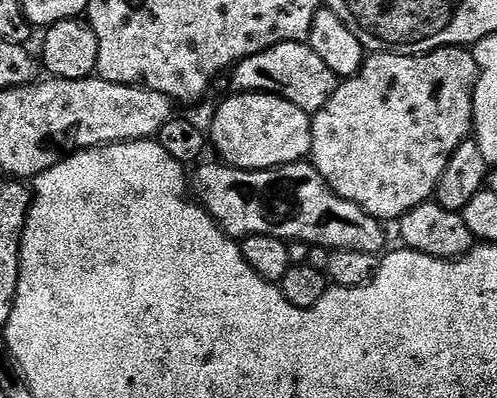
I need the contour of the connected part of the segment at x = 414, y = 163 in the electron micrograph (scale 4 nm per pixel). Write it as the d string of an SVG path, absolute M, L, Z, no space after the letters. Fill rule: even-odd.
M450 45L448 49L434 49L431 53L420 53L412 55L410 53L371 53L364 60L363 66L358 73L352 77L340 80L335 89L333 99L321 107L319 113L311 117L311 156L309 158L316 171L323 176L325 183L341 199L349 199L349 203L357 203L371 217L376 217L380 223L398 222L400 217L404 217L413 207L423 205L435 196L435 189L439 186L441 175L457 147L463 141L472 136L473 122L473 99L475 98L475 81L479 77L479 68L475 62L474 52L470 48Z

